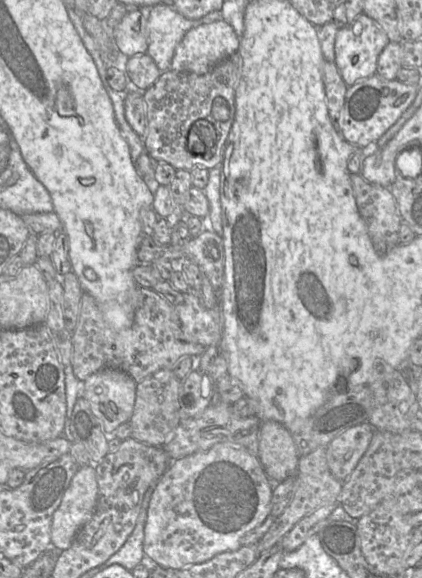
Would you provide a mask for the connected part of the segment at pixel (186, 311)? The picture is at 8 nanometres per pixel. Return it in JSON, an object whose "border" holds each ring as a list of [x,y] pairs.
{"border":[[[197,292],[183,294],[183,302],[175,306],[186,341],[207,348],[221,341],[222,313],[219,304],[214,308],[204,307]]]}

